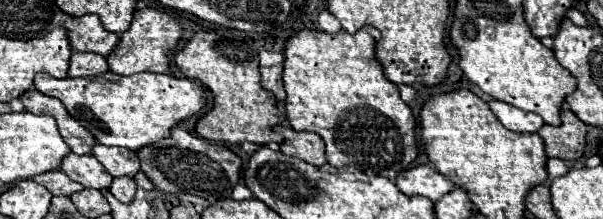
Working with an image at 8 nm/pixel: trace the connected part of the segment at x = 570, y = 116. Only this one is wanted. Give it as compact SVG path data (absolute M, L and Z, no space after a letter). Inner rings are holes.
M561 108L561 124L559 126L543 124L537 134L545 142L547 156L575 160L585 150L585 132L587 126L569 108Z

